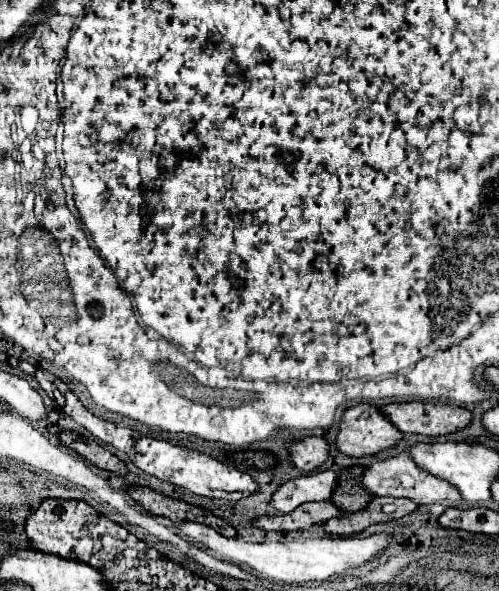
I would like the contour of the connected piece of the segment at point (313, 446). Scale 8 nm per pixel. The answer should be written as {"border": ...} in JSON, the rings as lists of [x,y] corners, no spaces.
{"border":[[[308,437],[296,445],[290,445],[292,463],[302,471],[314,471],[328,459],[328,443],[322,437]]]}

